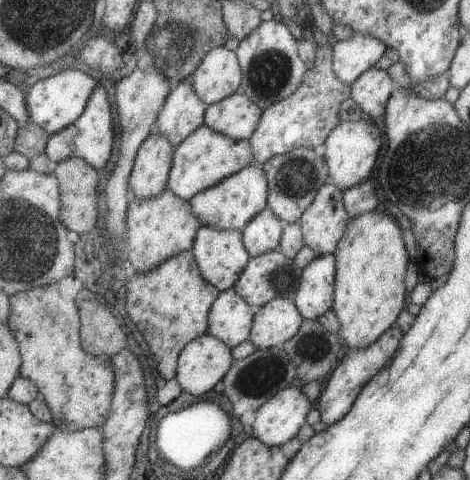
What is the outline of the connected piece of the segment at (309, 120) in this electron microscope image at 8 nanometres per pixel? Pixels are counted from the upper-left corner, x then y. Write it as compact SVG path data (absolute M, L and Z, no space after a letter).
M319 35L313 59L312 66L306 68L299 85L287 97L260 113L259 123L247 140L254 165L261 165L274 155L286 154L298 147L317 147L324 143L329 132L339 123L339 103L350 97L350 87L335 75L332 46Z

